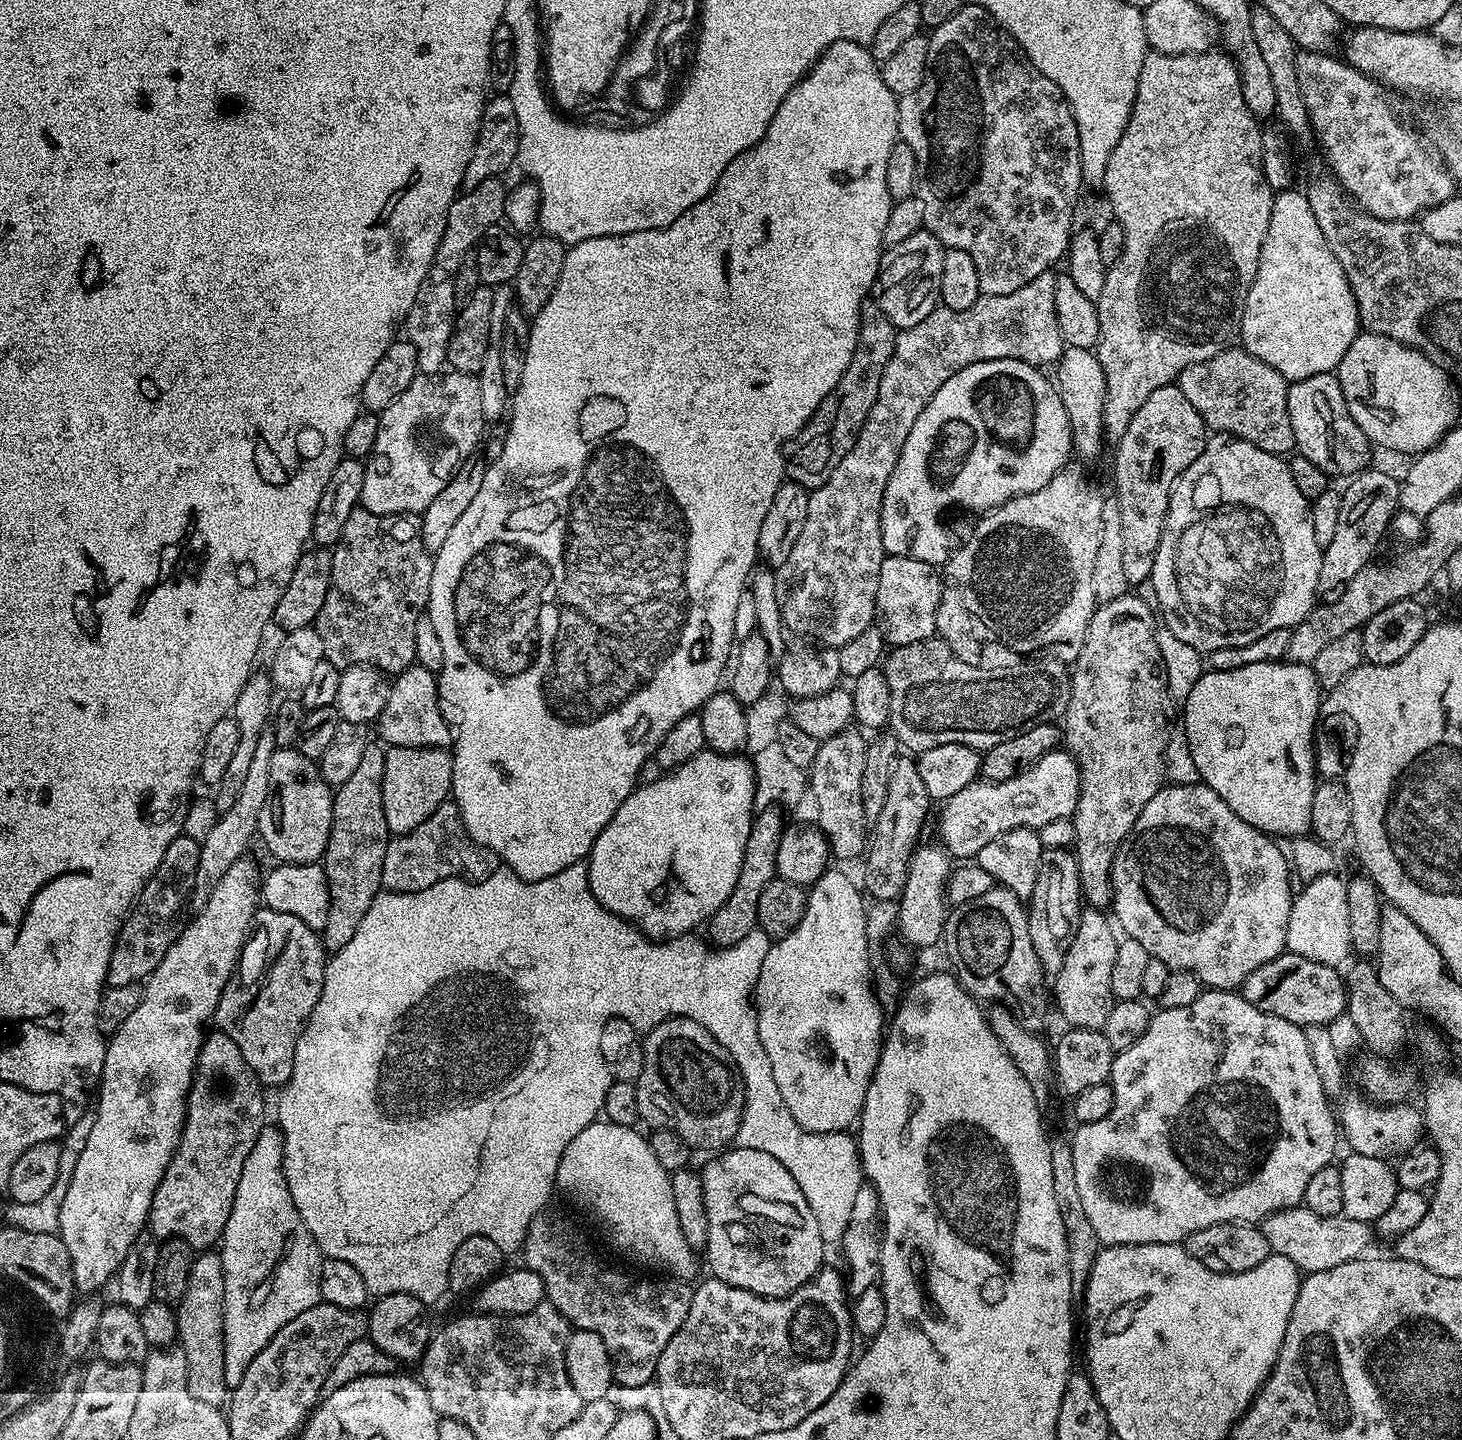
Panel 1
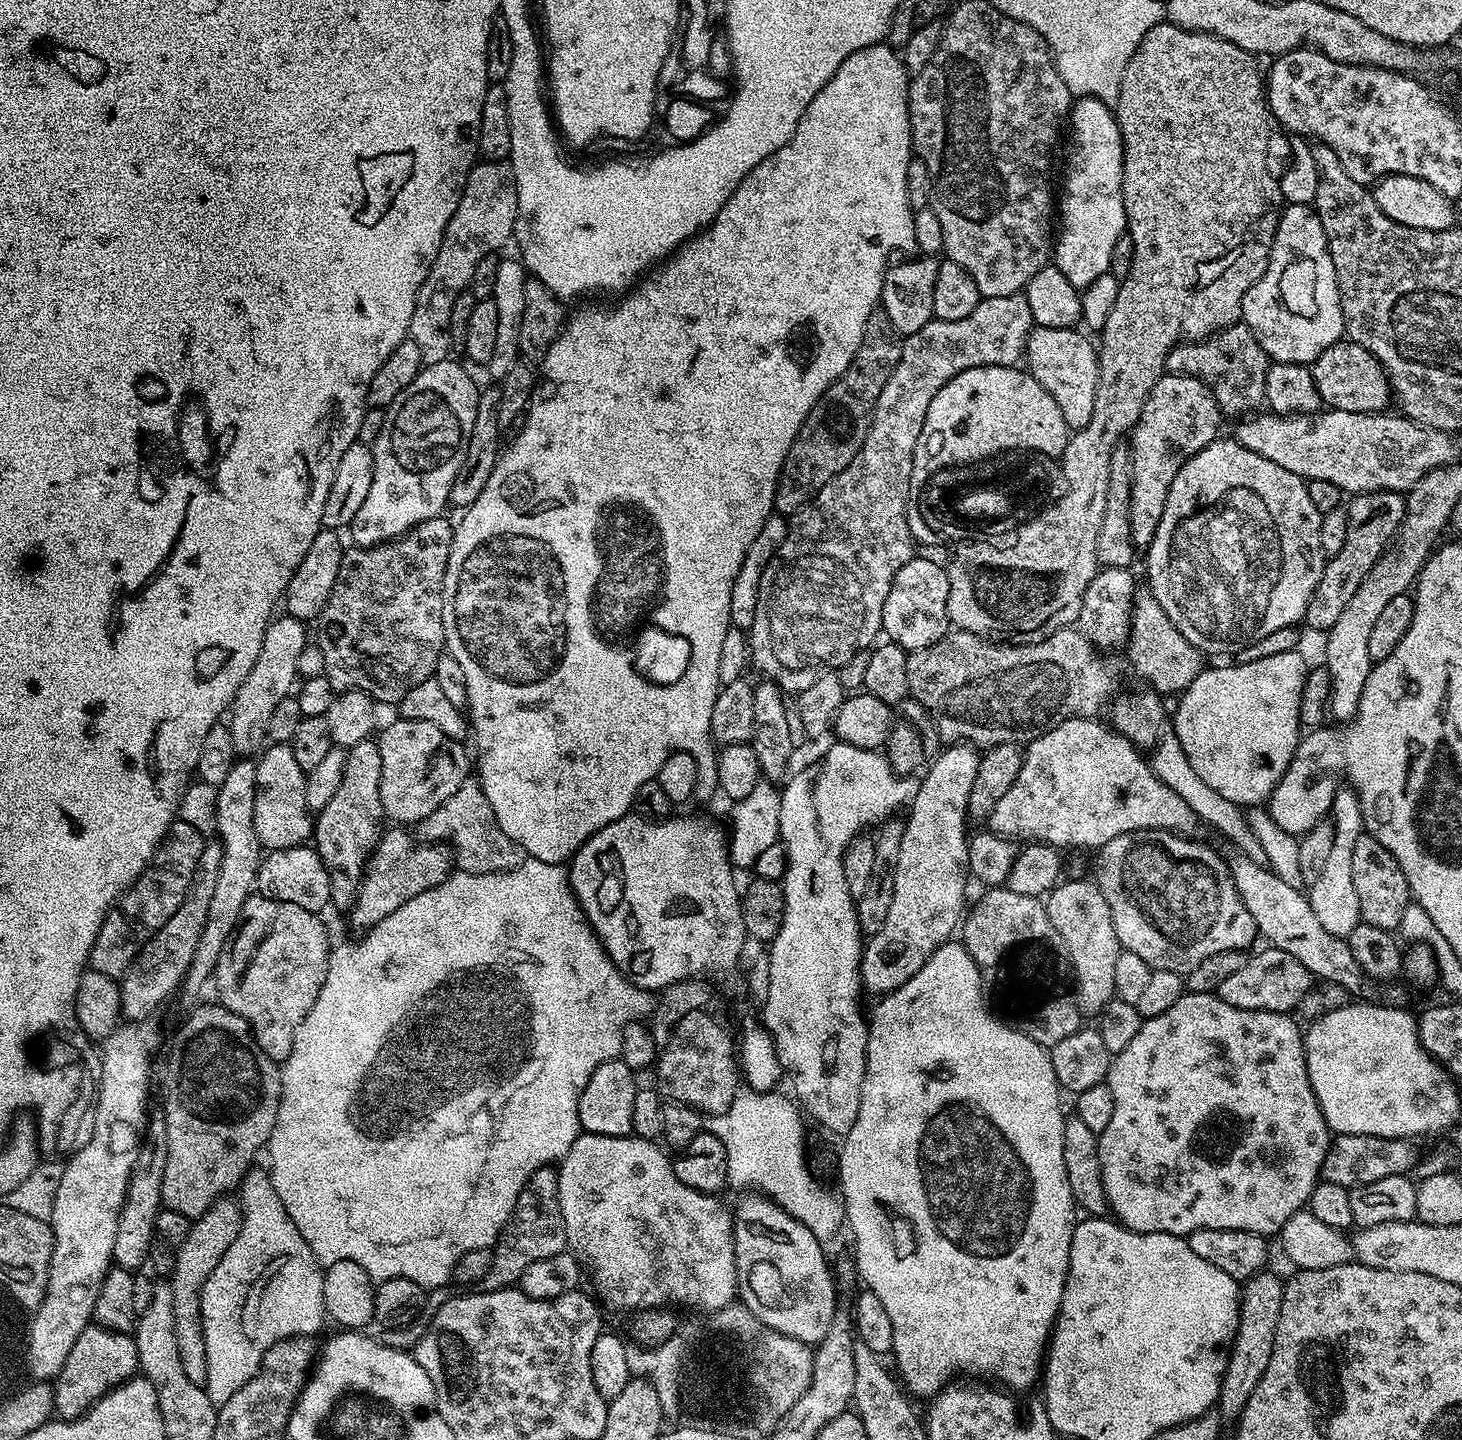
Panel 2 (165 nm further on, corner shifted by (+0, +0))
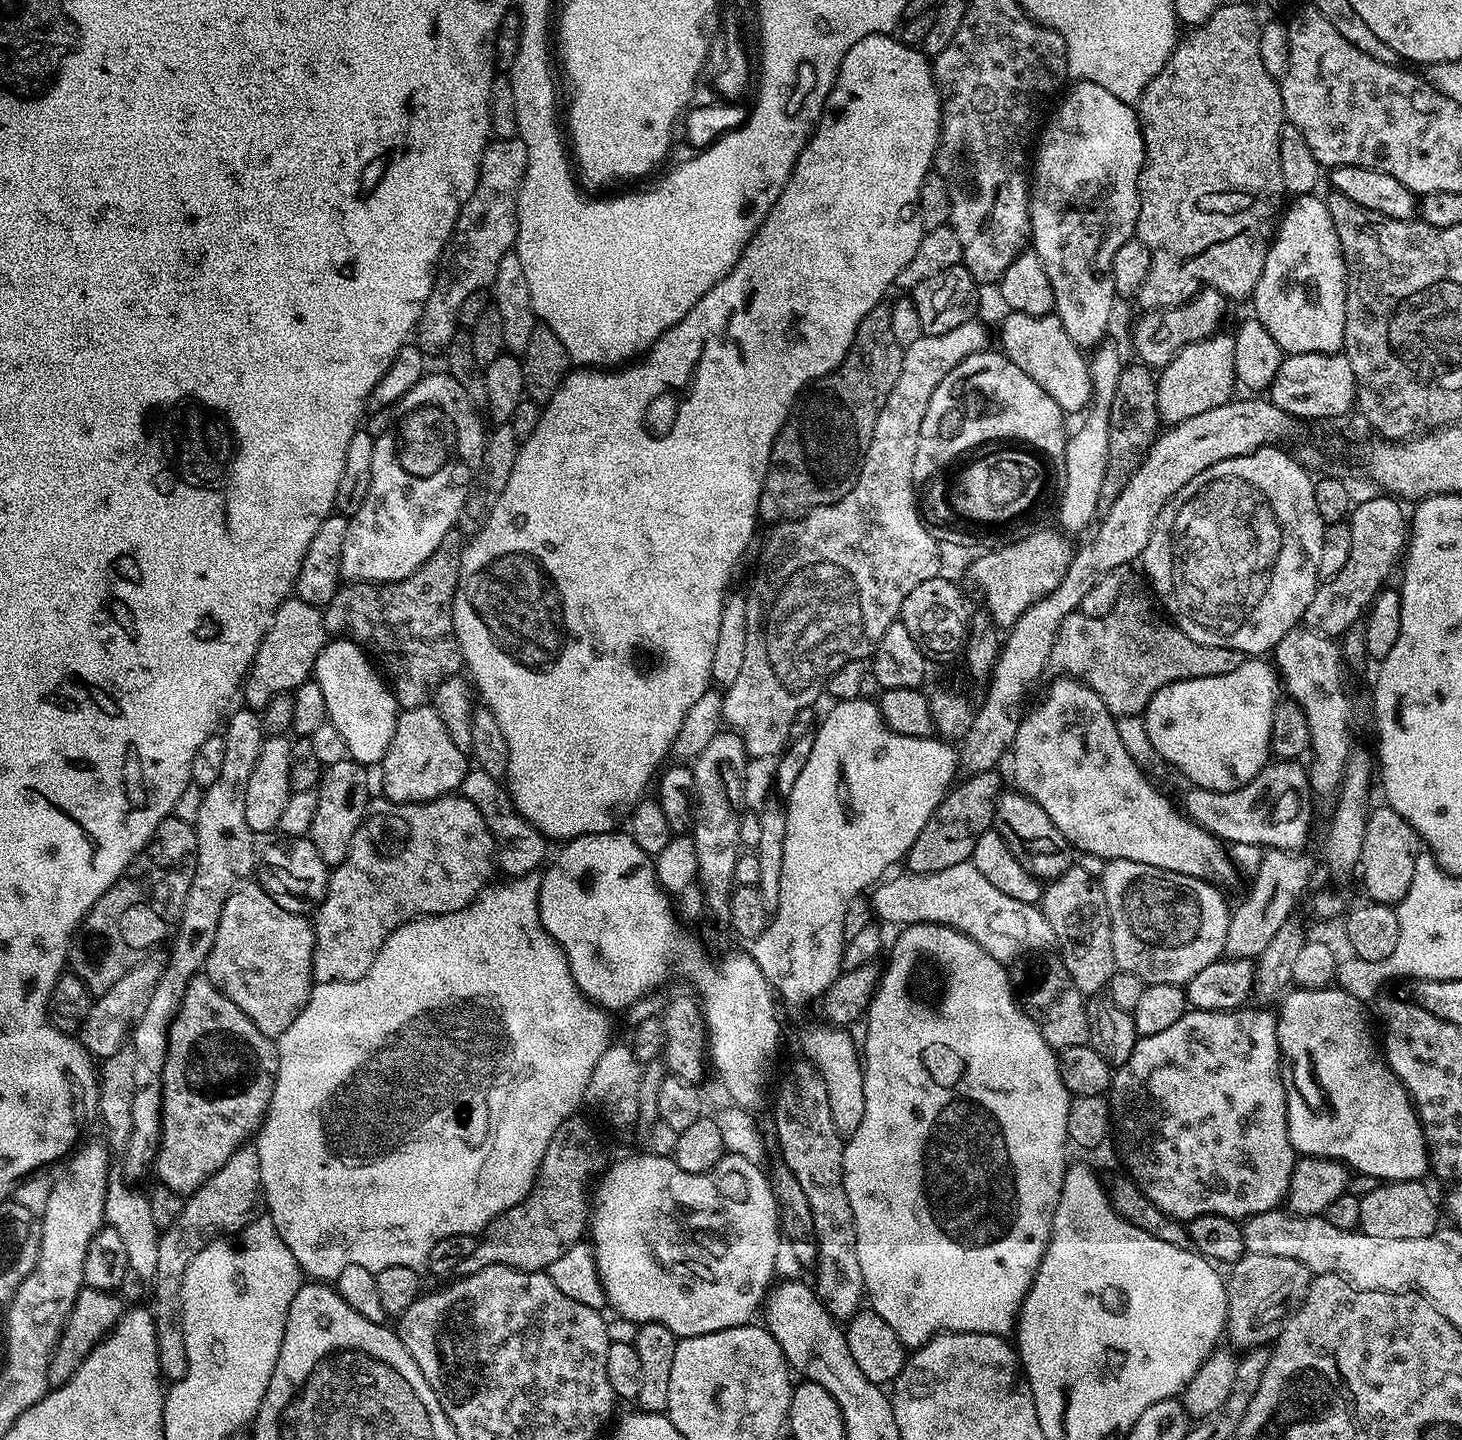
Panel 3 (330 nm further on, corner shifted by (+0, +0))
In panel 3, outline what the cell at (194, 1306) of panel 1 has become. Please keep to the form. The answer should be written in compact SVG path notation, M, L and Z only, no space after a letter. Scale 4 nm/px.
M255 1147L239 1148L197 1192L184 1201L182 1214L173 1224L163 1229L158 1242L158 1267L150 1282L150 1296L156 1299L156 1337L158 1338L158 1362L160 1375L165 1381L175 1382L186 1374L186 1342L184 1329L180 1327L180 1291L186 1266L211 1240L219 1240L229 1234L242 1231L256 1219L262 1208L260 1187L260 1163Z

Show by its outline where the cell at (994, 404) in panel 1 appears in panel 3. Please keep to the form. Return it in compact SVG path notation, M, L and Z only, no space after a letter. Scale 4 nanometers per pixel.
M992 351L970 354L970 358L954 366L954 370L950 370L950 374L938 382L938 390L930 394L930 406L926 406L926 418L922 418L922 430L918 430L918 446L914 454L914 474L918 478L931 478L973 448L998 440L1021 441L1048 453L1053 464L1063 465L1068 441L1064 432L1065 412L1060 409L1058 402L1054 402L1054 398L1050 398L1050 394L1046 394L1046 390L1042 390L1042 386L1038 386L1038 382L1034 382L1034 378L1030 378L1030 374L1022 374L1022 370L1018 370L1018 366L1014 366L1003 351Z

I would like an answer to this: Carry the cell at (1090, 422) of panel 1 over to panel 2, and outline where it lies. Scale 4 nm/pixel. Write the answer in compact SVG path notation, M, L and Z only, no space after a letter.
M1033 327L1032 333L1028 335L1028 344L1024 348L1026 371L1038 382L1038 386L1042 386L1042 390L1046 390L1046 394L1050 394L1050 398L1054 398L1054 402L1058 402L1058 410L1062 410L1062 418L1066 418L1066 426L1070 430L1084 428L1086 422L1090 422L1094 411L1094 390L1098 390L1098 362L1100 361L1098 348L1087 338L1089 339L1083 331L1076 328Z

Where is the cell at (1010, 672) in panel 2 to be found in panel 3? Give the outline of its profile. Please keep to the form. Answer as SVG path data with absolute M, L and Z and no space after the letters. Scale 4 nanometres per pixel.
M1143 579L1140 580L1125 580L1120 587L1118 602L1114 602L1114 610L1110 610L1110 614L1087 616L1077 610L1062 618L1062 626L1054 638L1052 653L1048 658L1051 671L1081 680L1087 688L1094 690L1094 694L1098 694L1098 698L1102 698L1109 712L1117 718L1141 715L1150 698L1154 698L1162 686L1179 680L1218 678L1218 674L1238 670L1246 659L1245 653L1230 646L1206 646L1202 642L1194 642L1194 638L1187 636L1165 615L1151 587Z

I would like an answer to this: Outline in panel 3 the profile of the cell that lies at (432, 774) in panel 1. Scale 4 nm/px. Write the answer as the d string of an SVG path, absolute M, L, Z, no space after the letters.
M431 703L405 708L397 715L394 738L390 738L390 746L378 768L384 783L383 795L399 804L421 804L455 793L469 770L469 757L454 746Z

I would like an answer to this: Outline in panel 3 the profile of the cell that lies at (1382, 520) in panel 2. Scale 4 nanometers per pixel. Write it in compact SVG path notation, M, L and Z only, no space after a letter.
M1377 494L1370 502L1355 505L1350 513L1350 559L1346 566L1316 586L1310 606L1306 606L1303 623L1316 632L1333 638L1343 637L1367 613L1368 607L1389 583L1388 575L1397 571L1410 535L1410 520L1404 516L1405 505L1388 494Z

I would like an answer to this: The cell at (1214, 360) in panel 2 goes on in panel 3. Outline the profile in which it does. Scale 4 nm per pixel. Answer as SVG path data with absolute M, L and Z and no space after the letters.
M1201 288L1192 299L1173 308L1158 308L1143 313L1144 317L1132 328L1132 348L1136 351L1135 359L1147 364L1153 370L1159 370L1169 364L1187 344L1204 340L1221 331L1224 315L1229 305L1226 297L1213 288Z

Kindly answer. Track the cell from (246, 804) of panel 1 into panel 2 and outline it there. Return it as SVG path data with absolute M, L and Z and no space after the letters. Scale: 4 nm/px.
M216 842L205 843L190 882L190 890L186 898L182 898L182 906L170 914L170 922L166 922L166 926L162 926L162 930L158 930L158 934L154 934L154 938L142 946L130 967L124 971L119 985L120 1015L125 1021L149 1019L153 1015L152 1011L184 983L184 975L194 956L194 946L198 946L198 938L202 938L202 926L206 926L214 882L218 882L218 866L222 866L222 848Z

